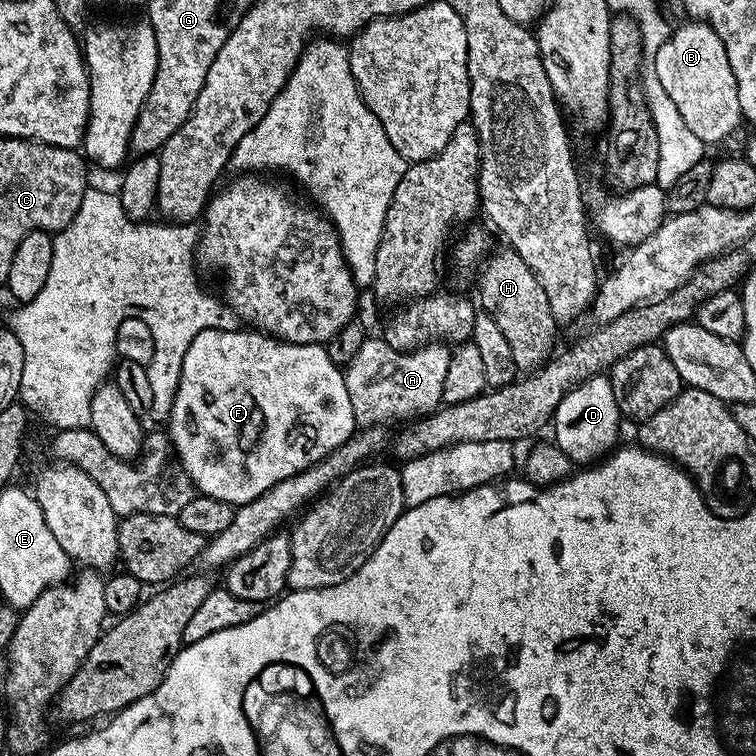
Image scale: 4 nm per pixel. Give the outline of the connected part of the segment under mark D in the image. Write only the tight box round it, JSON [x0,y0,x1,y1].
[550,375,622,466]

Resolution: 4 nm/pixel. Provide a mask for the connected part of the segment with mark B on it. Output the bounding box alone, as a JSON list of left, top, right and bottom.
[654,22,742,146]

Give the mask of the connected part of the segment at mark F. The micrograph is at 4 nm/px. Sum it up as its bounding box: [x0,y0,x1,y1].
[166,328,358,506]

